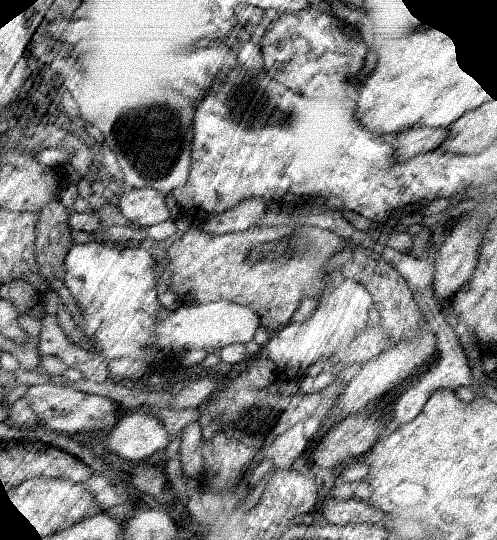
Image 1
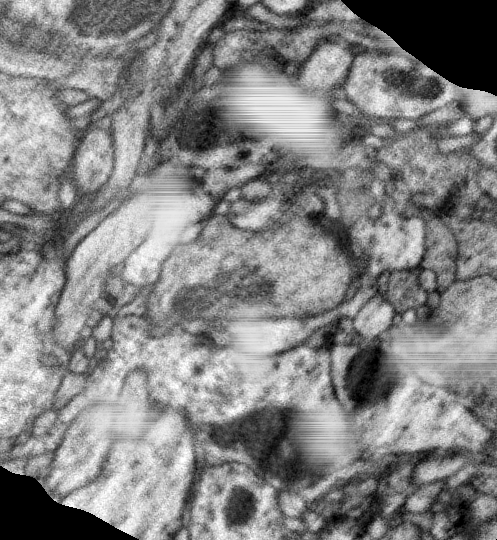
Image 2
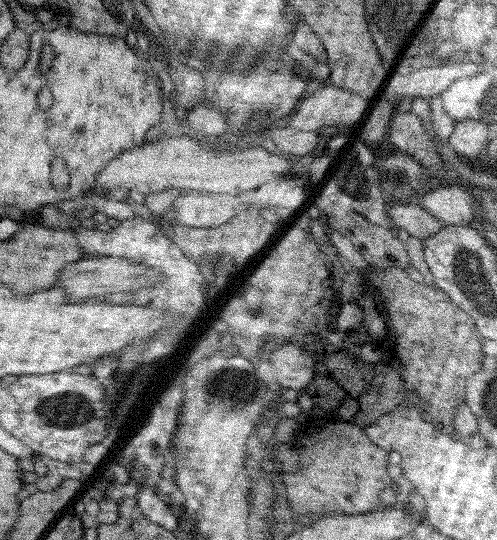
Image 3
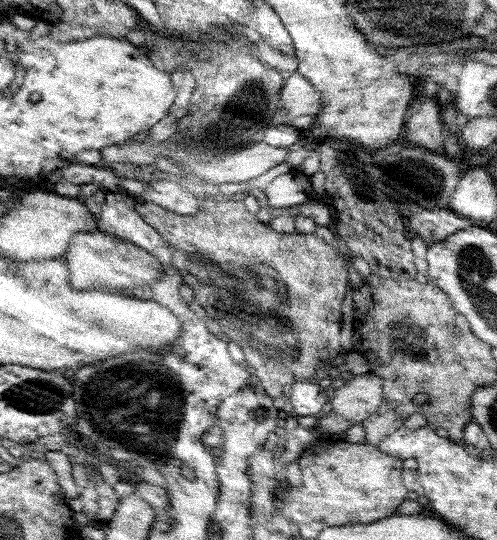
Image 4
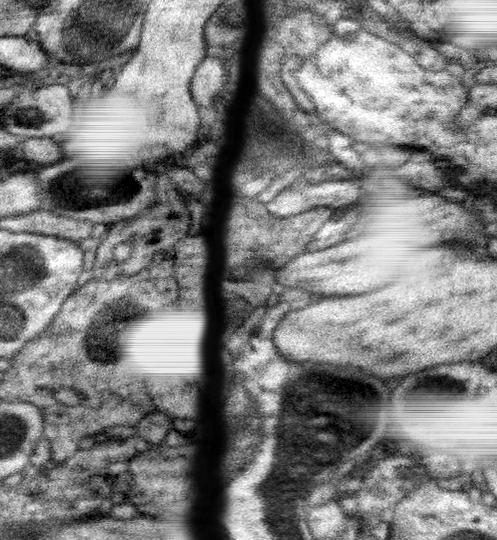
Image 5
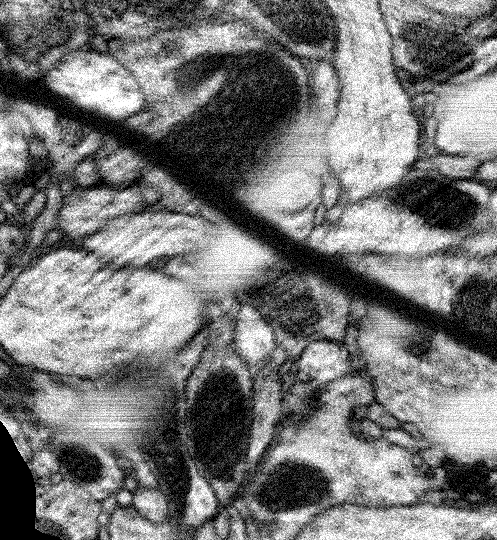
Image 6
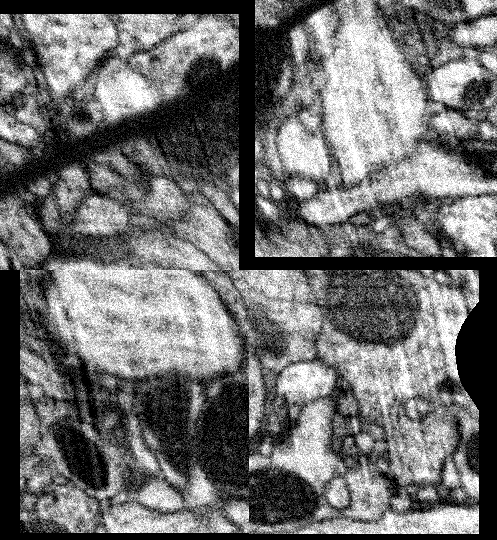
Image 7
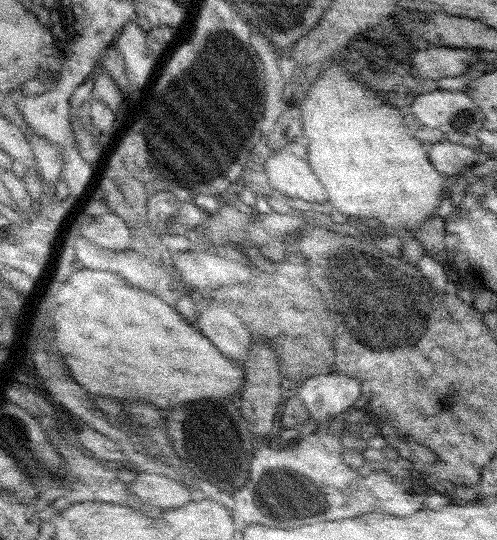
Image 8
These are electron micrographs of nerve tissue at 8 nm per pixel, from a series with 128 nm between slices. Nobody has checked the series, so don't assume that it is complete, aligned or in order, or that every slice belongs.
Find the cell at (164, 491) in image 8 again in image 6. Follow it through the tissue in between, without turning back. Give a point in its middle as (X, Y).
(154, 505)

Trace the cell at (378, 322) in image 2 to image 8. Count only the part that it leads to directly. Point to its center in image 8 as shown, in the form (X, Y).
(329, 397)

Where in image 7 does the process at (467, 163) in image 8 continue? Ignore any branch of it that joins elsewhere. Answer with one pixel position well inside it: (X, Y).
(451, 122)

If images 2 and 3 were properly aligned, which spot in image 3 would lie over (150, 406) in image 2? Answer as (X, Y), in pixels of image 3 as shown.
(93, 293)

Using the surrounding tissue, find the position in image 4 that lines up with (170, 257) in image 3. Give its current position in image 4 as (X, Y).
(150, 242)

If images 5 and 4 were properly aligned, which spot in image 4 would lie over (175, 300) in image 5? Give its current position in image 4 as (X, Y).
(348, 310)

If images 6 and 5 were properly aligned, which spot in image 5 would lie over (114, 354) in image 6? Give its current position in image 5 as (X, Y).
(350, 370)

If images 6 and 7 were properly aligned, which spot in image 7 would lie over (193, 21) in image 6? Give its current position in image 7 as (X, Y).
(195, 24)

